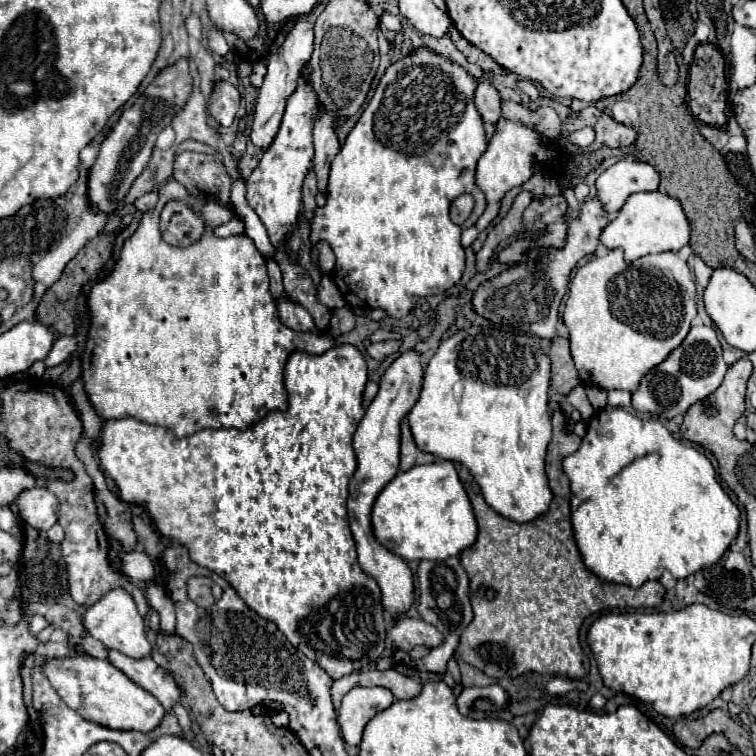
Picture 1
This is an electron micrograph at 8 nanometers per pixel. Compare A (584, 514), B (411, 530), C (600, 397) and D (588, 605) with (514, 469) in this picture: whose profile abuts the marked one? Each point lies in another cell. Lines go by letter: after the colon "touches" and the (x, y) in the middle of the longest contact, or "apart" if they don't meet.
A: apart
B: touches (446, 459)
C: apart
D: touches (546, 478)

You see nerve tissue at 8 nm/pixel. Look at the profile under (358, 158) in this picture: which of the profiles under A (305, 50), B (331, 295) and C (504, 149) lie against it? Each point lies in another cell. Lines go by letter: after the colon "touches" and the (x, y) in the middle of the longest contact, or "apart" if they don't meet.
A: apart
B: touches (337, 288)
C: touches (481, 193)

